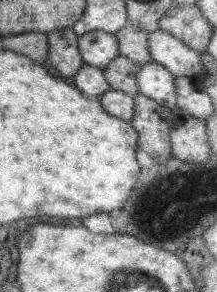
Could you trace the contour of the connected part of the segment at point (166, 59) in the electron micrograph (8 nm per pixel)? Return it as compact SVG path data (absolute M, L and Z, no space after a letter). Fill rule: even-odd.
M161 30L148 34L148 50L157 64L174 77L195 77L201 74L200 53L185 46L178 38Z

